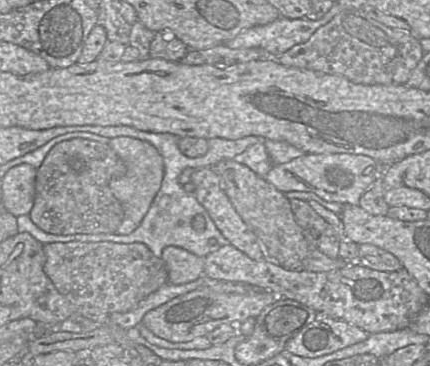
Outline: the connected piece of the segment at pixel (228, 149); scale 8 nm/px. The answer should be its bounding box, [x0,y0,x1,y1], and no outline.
[186,136,266,169]

